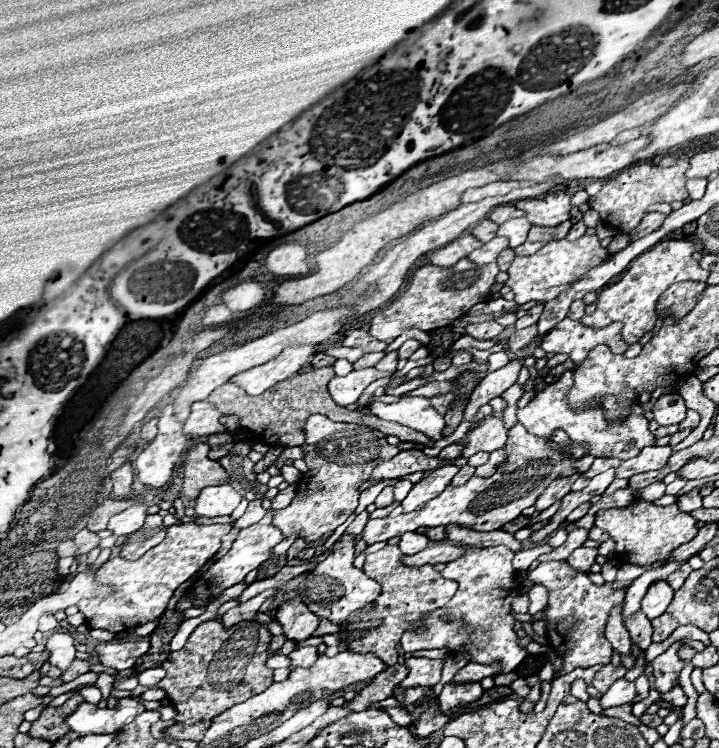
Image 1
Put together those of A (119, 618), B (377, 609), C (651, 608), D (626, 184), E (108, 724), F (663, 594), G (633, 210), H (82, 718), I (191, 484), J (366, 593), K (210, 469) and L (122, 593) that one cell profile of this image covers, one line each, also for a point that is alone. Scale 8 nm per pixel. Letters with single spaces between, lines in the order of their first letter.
A L
B
C F
D G
E H
I K
J

